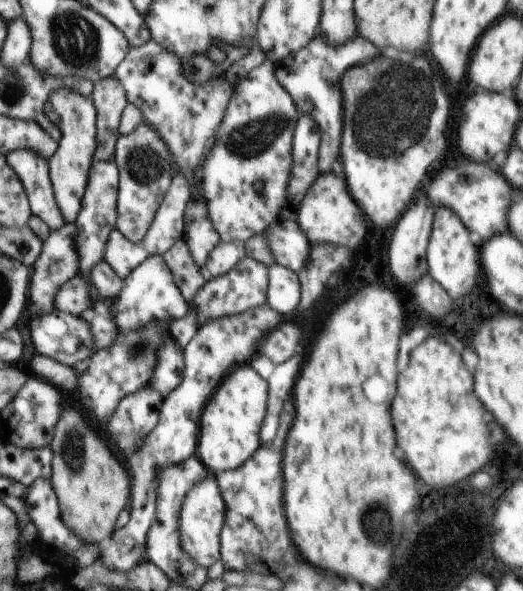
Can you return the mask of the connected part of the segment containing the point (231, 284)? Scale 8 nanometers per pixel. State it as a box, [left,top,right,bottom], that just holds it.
[189,257,268,328]

